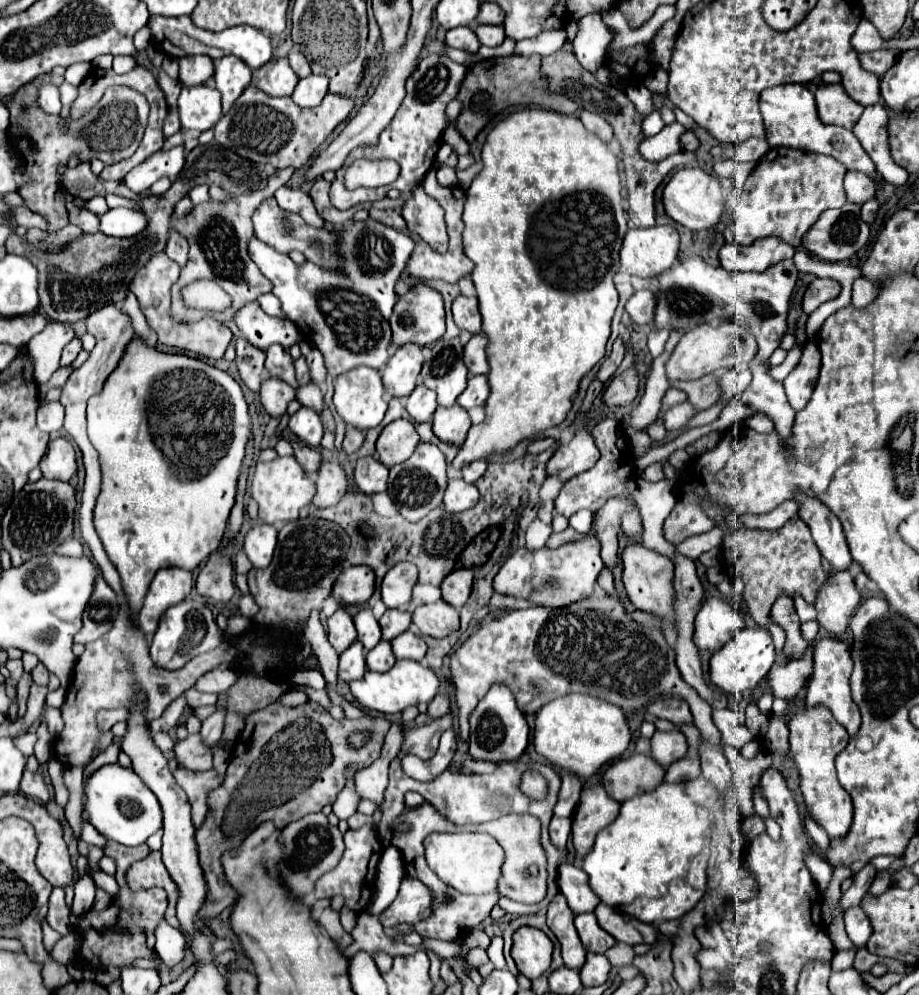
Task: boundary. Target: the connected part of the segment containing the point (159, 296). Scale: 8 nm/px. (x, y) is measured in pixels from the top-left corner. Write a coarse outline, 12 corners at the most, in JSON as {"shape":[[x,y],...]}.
{"shape":[[156,254],[130,290],[158,344],[218,360],[232,332],[206,316],[176,324],[170,288],[180,268]]}

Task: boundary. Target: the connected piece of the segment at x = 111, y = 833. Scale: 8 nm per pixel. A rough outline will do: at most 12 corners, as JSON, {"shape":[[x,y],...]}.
{"shape":[[120,764],[84,786],[86,814],[108,840],[144,844],[162,828],[154,792]]}

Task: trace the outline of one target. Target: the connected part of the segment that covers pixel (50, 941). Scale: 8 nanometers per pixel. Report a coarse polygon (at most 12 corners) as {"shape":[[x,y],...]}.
{"shape":[[42,924],[44,948],[50,952],[62,936],[56,930]]}

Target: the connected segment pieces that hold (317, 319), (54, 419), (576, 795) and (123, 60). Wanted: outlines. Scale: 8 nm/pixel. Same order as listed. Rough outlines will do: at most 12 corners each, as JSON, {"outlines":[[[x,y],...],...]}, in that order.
{"outlines":[[[368,218],[326,270],[256,238],[250,258],[332,378],[390,360],[414,240]],[[48,402],[37,411],[42,432],[62,428],[64,408]],[[562,772],[556,816],[572,816],[582,784],[576,774]],[[128,56],[114,58],[114,72],[124,74],[134,68]]]}

